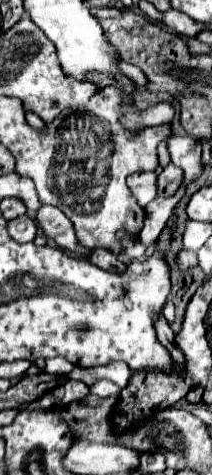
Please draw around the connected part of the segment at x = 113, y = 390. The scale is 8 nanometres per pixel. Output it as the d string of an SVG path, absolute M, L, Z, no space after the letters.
M96 380L90 386L90 392L96 396L118 396L120 394L120 386L110 382L110 380Z

